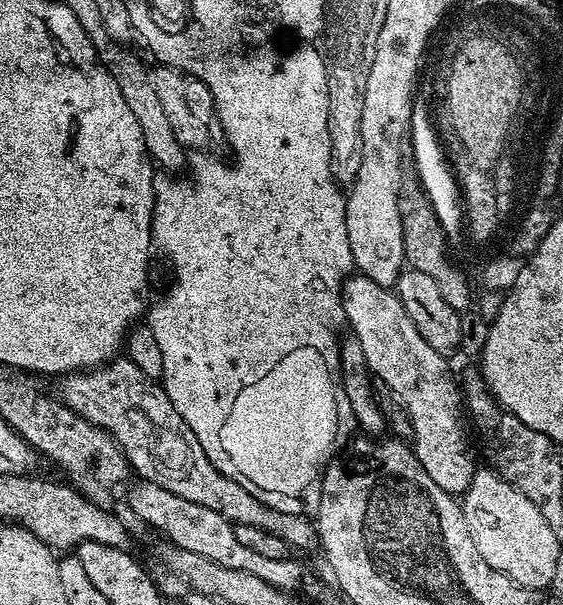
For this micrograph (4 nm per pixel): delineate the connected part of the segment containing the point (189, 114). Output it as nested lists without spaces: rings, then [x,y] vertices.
[[[157,66],[149,73],[151,86],[159,98],[163,110],[167,114],[167,122],[171,122],[171,130],[175,130],[175,138],[186,150],[217,150],[225,148],[227,141],[225,131],[217,117],[217,106],[209,85],[196,74],[184,76],[177,66]]]

